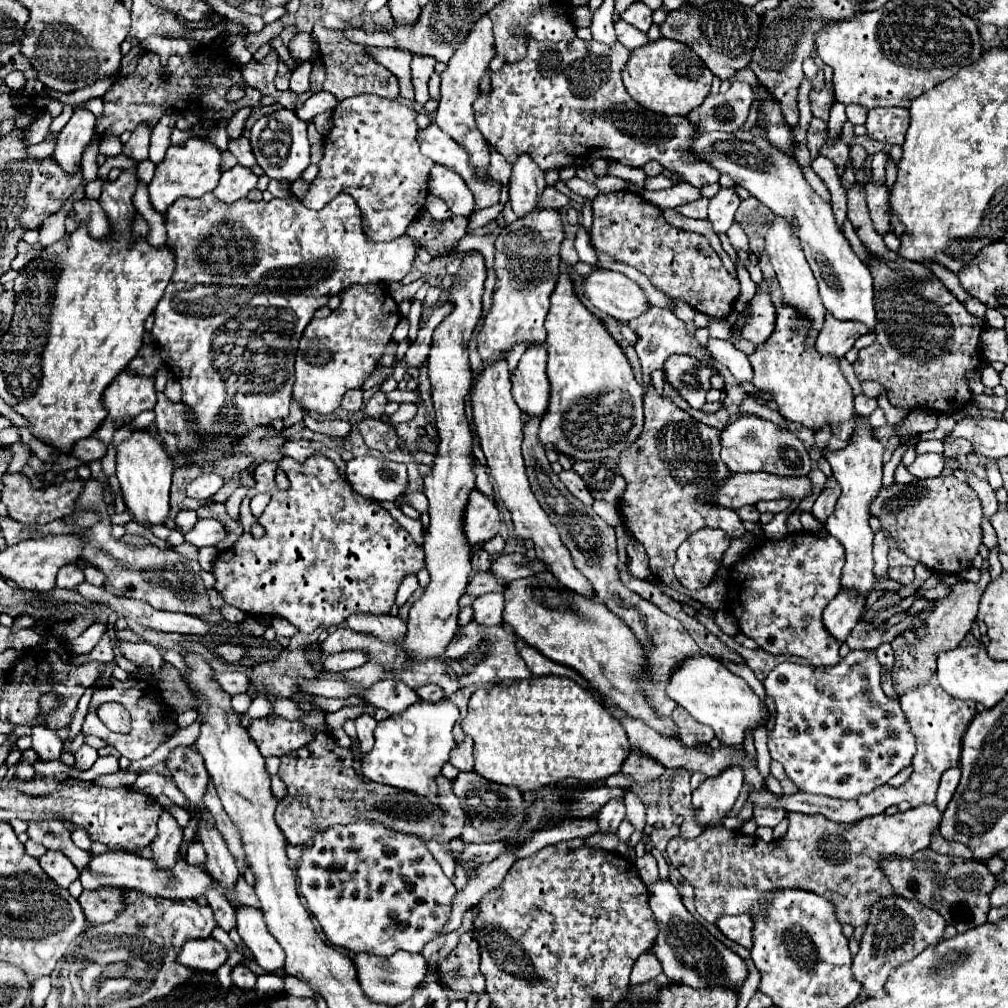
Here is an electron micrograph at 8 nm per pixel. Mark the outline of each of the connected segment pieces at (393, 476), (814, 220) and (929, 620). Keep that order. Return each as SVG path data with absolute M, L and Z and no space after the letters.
M358 456L346 462L346 478L356 494L376 502L396 500L408 484L406 464L386 460L384 456Z
M738 130L736 136L728 132L696 134L696 138L690 142L690 154L694 158L700 158L700 162L708 162L710 166L714 166L720 174L728 174L738 186L744 186L750 196L758 198L774 214L788 220L796 218L800 224L800 244L816 276L824 308L838 320L856 320L874 330L876 310L870 270L852 252L848 240L834 222L832 208L808 186L794 158L786 156L784 152L770 146L764 138L754 136L746 130Z
M984 572L978 584L964 582L964 584L952 586L952 592L948 598L936 600L930 608L922 610L920 618L914 620L914 626L892 640L892 648L896 654L892 682L894 682L894 690L898 694L906 694L908 690L916 688L920 682L926 682L928 678L932 678L936 674L938 652L952 650L954 646L958 646L962 642L962 638L966 636L966 632L972 626L972 620L978 614L978 602L980 602L982 592L986 590L988 582L990 582L990 574Z

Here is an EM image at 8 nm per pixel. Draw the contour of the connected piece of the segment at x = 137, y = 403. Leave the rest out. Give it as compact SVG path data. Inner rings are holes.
M124 370L106 388L102 400L104 400L104 408L108 412L108 418L112 418L112 420L136 418L138 414L152 410L156 404L154 378L128 374Z

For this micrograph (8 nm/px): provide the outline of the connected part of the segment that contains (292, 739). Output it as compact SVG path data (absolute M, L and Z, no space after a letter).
M266 717L258 718L248 726L248 732L265 758L288 754L312 740L310 728L298 721L282 720L280 717L276 718L276 724L268 724Z

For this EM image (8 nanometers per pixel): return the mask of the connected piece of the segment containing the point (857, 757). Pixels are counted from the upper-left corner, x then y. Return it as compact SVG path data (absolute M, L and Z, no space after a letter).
M852 650L840 664L824 670L782 662L768 674L764 688L774 704L774 726L768 736L770 756L784 766L788 778L802 792L844 800L870 794L906 768L916 752L914 736L910 734L900 704L890 700L880 686L880 662L874 650Z

